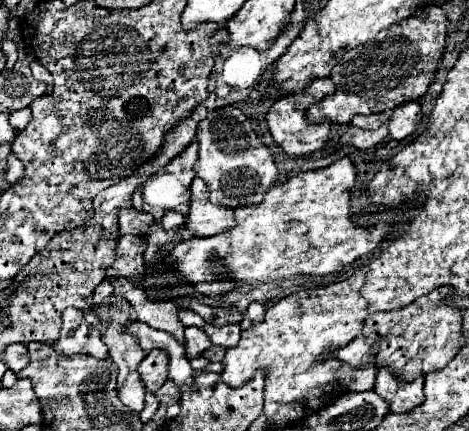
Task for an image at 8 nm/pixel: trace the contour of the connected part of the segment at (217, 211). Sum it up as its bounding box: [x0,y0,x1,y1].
[186,178,234,236]

